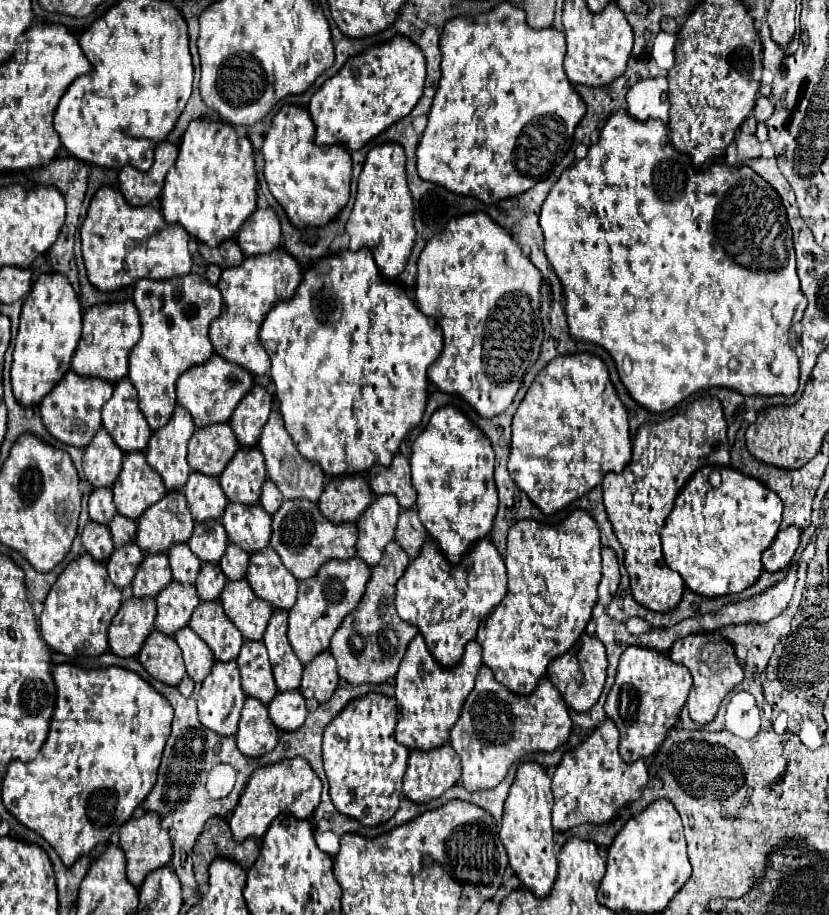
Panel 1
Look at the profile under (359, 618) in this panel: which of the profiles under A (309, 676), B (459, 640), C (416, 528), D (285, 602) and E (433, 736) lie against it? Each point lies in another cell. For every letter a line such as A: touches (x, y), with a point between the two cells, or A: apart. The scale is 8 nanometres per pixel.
A: touches (335, 661)
B: touches (394, 601)
C: touches (402, 549)
D: apart
E: touches (403, 656)

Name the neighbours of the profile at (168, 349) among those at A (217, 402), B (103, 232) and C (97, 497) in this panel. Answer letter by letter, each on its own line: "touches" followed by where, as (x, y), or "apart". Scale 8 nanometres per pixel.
A: touches (185, 372)
B: touches (161, 279)
C: apart

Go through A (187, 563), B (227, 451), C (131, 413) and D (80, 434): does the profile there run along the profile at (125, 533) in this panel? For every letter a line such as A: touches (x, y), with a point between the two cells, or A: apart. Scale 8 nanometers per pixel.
A: apart
B: apart
C: apart
D: apart

